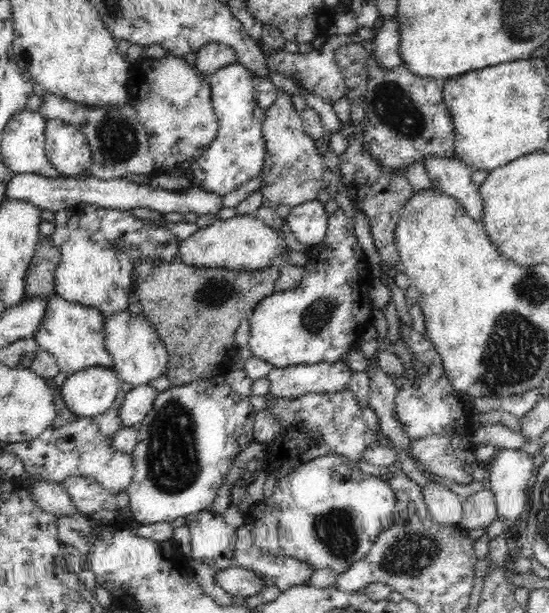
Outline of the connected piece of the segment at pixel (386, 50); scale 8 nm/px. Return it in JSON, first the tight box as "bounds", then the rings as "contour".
{"bounds":[374,16,401,70],"contour":[[[391,16],[383,20],[383,27],[374,41],[374,57],[383,70],[392,70],[401,63],[399,55],[399,27],[398,16]]]}

